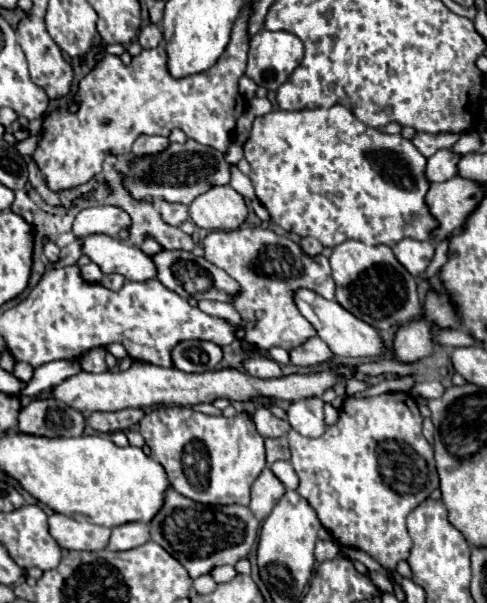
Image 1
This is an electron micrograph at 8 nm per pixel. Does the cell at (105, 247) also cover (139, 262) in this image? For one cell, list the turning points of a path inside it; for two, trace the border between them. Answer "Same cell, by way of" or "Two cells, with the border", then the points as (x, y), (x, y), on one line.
Same cell, by way of (122, 257)

